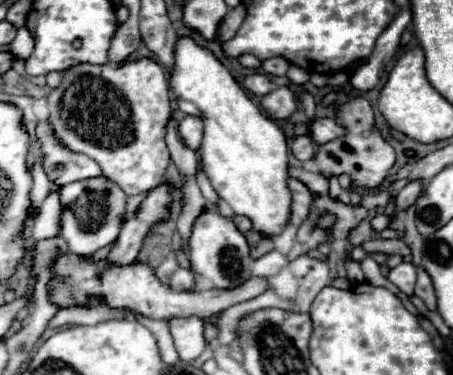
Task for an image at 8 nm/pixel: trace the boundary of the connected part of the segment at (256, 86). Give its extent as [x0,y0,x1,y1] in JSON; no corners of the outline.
[244,73,272,95]

